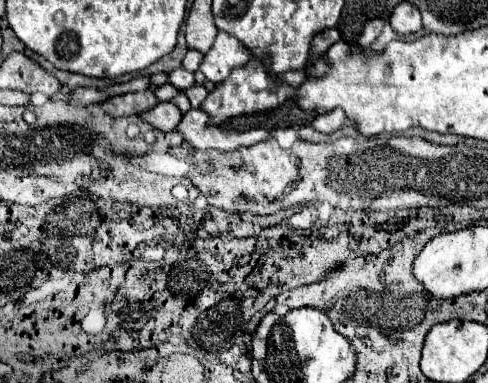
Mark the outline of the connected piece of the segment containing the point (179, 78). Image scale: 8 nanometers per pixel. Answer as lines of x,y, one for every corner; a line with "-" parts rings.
178,68
178,70
174,70
174,72
170,74
170,84
174,84
174,86
180,88
180,90
186,90
186,88
194,86
196,82
194,82
194,74
192,74
192,72
188,72
188,70
184,70
184,68

